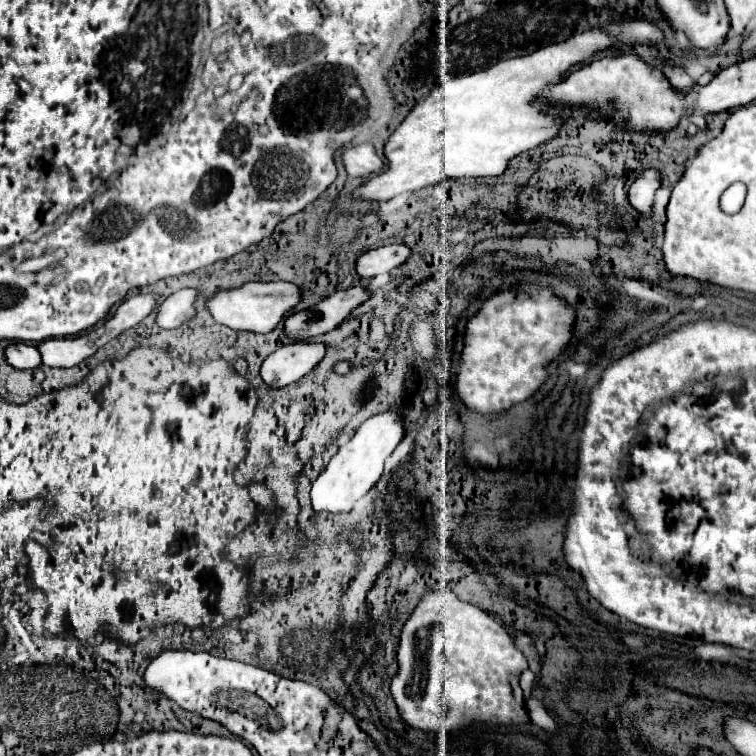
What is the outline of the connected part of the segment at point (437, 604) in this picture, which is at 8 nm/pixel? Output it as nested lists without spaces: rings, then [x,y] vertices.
[[[441,588],[441,590],[435,590],[435,592],[425,592],[413,612],[413,616],[407,620],[407,624],[403,626],[403,632],[401,632],[401,642],[399,642],[399,650],[397,650],[397,662],[399,662],[399,670],[397,674],[393,676],[393,682],[391,682],[391,694],[397,702],[397,708],[399,708],[399,714],[401,718],[415,726],[415,728],[421,728],[421,730],[429,730],[433,734],[448,734],[447,738],[456,732],[463,732],[467,728],[471,727],[473,722],[491,722],[491,724],[525,724],[529,722],[527,718],[527,710],[525,710],[525,700],[523,700],[523,690],[519,686],[519,678],[523,674],[523,670],[527,668],[527,660],[525,656],[515,648],[513,644],[513,638],[509,636],[509,632],[505,630],[505,626],[501,622],[497,622],[489,612],[485,610],[479,610],[477,606],[473,604],[467,604],[463,600],[459,600],[449,588]]]

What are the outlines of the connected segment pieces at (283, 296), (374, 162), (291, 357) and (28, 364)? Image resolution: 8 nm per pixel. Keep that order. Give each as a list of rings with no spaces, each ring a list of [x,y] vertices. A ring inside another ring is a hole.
[[[247,282],[241,288],[219,292],[207,300],[207,308],[211,310],[213,318],[219,324],[225,324],[233,330],[247,330],[247,332],[257,332],[257,334],[267,334],[273,332],[277,324],[289,316],[291,308],[295,308],[303,300],[303,288],[291,282]]]
[[[359,144],[343,152],[343,164],[351,178],[367,178],[371,174],[381,174],[385,162],[377,156],[373,144]]]
[[[291,342],[281,346],[265,358],[261,378],[271,388],[289,386],[307,376],[325,356],[327,344],[323,342]]]
[[[9,344],[7,362],[19,370],[35,370],[41,366],[41,352],[37,352],[35,344]]]

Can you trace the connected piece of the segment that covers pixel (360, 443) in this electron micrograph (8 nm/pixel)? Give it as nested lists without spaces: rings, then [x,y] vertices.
[[[387,410],[377,416],[367,418],[353,438],[337,450],[337,454],[329,460],[325,472],[315,480],[311,488],[311,502],[313,510],[327,510],[327,512],[349,512],[359,498],[363,498],[375,482],[379,482],[383,474],[383,466],[387,456],[397,448],[405,434],[403,418],[397,410]]]

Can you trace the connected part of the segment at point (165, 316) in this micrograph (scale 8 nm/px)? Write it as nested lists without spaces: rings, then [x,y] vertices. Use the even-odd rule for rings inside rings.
[[[179,290],[163,300],[159,306],[157,324],[161,328],[179,328],[183,322],[191,320],[195,316],[195,302],[199,300],[199,290]]]

